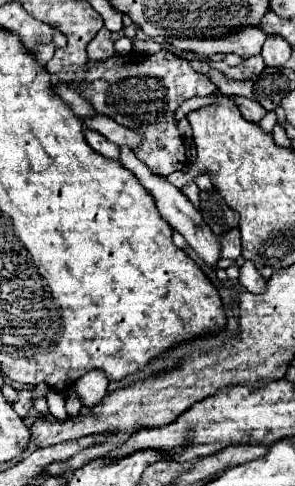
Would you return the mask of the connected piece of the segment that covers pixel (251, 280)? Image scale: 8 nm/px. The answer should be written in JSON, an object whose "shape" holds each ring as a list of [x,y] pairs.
{"shape":[[[246,261],[246,263],[240,267],[238,283],[240,283],[246,291],[250,291],[250,293],[262,293],[264,287],[266,287],[266,281],[260,277],[260,273],[256,271],[256,267],[252,267],[250,261]]]}

